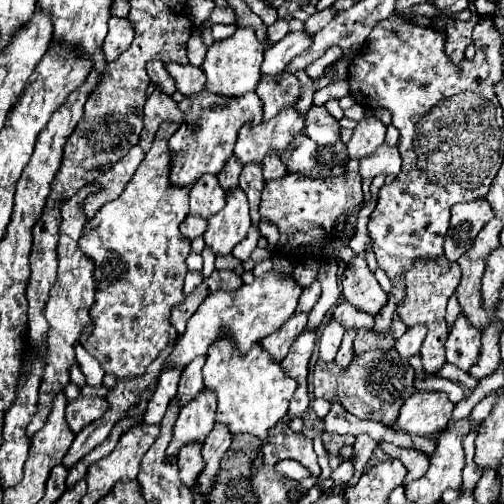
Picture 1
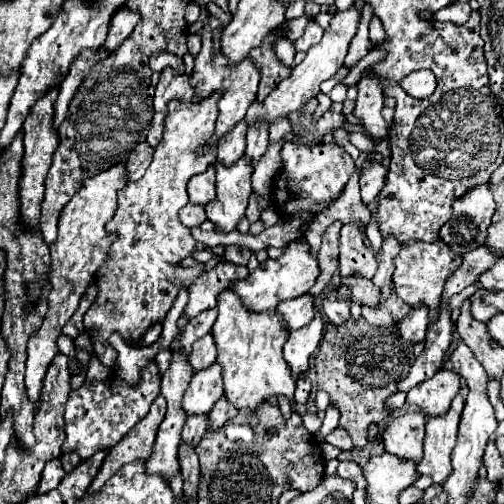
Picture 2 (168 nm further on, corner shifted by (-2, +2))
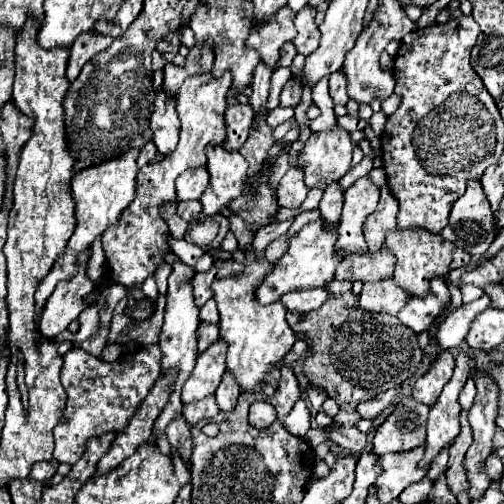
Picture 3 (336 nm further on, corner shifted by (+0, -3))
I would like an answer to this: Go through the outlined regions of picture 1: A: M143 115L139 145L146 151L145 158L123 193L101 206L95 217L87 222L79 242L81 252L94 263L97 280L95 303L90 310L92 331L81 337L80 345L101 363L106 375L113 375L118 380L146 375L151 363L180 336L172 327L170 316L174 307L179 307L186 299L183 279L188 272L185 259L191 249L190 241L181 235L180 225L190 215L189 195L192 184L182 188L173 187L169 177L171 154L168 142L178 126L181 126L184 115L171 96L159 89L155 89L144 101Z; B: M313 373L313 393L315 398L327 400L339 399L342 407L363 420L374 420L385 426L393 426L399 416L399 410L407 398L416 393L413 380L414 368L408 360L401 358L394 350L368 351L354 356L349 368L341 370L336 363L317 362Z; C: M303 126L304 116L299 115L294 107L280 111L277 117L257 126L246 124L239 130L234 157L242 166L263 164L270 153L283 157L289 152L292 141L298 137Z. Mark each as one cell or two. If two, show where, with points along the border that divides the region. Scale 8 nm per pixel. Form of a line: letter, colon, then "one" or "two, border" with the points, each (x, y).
A: two, border (178, 125), (170, 121), (164, 121), (156, 130), (147, 152)
B: one
C: one

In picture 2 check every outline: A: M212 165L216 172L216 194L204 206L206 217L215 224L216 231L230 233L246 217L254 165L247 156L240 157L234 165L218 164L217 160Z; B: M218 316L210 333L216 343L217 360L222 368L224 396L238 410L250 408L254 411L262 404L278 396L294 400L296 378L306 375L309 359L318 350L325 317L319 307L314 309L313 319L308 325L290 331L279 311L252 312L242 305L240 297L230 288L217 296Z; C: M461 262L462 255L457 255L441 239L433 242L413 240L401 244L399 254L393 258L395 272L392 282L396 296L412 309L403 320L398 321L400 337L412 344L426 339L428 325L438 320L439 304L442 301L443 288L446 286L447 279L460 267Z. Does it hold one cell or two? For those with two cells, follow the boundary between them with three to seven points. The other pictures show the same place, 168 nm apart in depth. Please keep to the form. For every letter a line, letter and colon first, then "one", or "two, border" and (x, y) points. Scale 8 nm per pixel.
A: one
B: two, border (290, 331), (282, 347), (282, 355), (289, 365), (290, 374), (295, 378)
C: two, border (412, 308), (423, 304), (427, 308), (427, 320), (430, 323)

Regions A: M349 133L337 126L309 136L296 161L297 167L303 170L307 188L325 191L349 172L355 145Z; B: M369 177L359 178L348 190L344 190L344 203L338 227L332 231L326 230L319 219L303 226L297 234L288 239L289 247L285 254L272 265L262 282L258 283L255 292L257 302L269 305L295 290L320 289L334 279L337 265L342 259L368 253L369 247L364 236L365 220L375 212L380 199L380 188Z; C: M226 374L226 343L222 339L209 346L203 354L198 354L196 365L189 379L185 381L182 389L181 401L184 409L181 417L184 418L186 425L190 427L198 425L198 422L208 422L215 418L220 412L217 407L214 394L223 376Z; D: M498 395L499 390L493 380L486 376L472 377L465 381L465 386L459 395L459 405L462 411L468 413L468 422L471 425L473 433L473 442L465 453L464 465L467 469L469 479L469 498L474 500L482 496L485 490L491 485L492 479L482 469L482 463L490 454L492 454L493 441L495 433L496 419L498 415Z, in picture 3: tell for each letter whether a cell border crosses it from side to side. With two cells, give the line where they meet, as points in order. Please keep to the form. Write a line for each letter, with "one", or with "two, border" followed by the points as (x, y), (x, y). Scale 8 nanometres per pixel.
A: one
B: two, border (335, 228), (336, 238), (333, 251), (342, 258)
C: two, border (213, 397), (207, 396), (184, 405)
D: two, border (474, 377), (476, 393), (471, 408), (466, 411)

